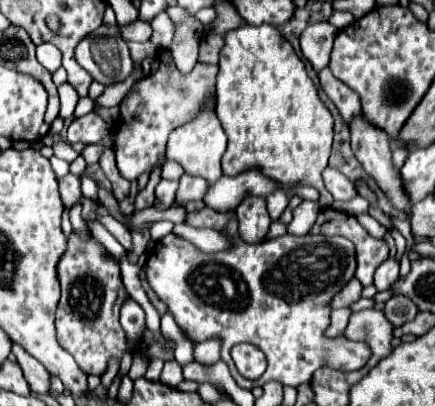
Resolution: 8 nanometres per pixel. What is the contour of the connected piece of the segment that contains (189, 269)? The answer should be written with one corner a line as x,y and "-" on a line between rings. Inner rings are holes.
235,216
221,232
233,246
215,254
201,252
177,234
165,236
151,252
151,260
147,258
145,272
151,288
173,312
181,330
189,332
193,340
209,340
215,336
223,340
221,358
241,388
251,390
271,380
297,388
309,382
313,372
323,366
353,372
367,364
371,356
367,344
353,342
345,334
335,338
325,336
331,322
331,300
357,270
351,240
323,234
285,234
265,244
247,244
239,237
-
241,342
257,346
267,358
267,370
257,380
243,378
233,366
231,348

